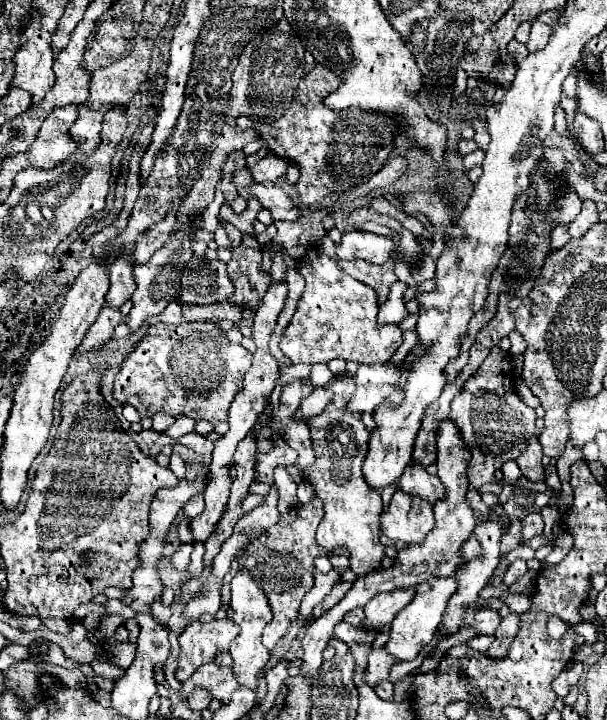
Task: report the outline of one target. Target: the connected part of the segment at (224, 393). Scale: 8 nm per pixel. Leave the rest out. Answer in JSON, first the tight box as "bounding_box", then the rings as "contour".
{"bounding_box":[113,322,252,426],"contour":[[[185,322],[179,326],[155,324],[137,348],[123,360],[121,372],[115,376],[113,394],[121,404],[135,406],[141,418],[153,418],[159,412],[167,412],[171,416],[189,416],[195,422],[207,420],[217,426],[227,420],[233,396],[243,388],[243,374],[252,363],[252,355],[241,344],[231,344],[227,334],[213,322]]]}

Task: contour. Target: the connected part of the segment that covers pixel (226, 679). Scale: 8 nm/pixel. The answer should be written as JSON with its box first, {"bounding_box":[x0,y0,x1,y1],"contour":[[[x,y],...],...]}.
{"bounding_box":[177,664,239,704],"contour":[[[203,664],[189,680],[181,684],[181,690],[177,690],[177,694],[179,698],[187,698],[195,688],[205,688],[223,704],[227,704],[227,698],[231,698],[231,694],[239,688],[239,684],[235,682],[231,668],[221,668],[217,664]]]}

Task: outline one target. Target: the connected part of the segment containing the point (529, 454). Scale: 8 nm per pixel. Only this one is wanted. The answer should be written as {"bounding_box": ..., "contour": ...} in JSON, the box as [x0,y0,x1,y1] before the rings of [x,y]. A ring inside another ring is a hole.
{"bounding_box":[517,436,543,482],"contour":[[[533,436],[529,446],[525,448],[525,452],[517,458],[517,464],[523,472],[523,476],[529,480],[529,482],[541,482],[543,480],[543,466],[541,466],[541,458],[543,458],[543,452],[541,452],[541,444],[539,440]]]}

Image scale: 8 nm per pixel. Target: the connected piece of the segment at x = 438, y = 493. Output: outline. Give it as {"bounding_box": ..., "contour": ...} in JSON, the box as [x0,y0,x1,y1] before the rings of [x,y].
{"bounding_box":[399,460,445,504],"contour":[[[415,460],[407,466],[403,476],[399,478],[399,488],[403,492],[407,492],[407,494],[415,494],[415,496],[421,496],[421,498],[429,500],[431,504],[435,500],[439,500],[443,496],[443,492],[445,492],[439,478],[427,474],[423,464],[419,464]]]}

